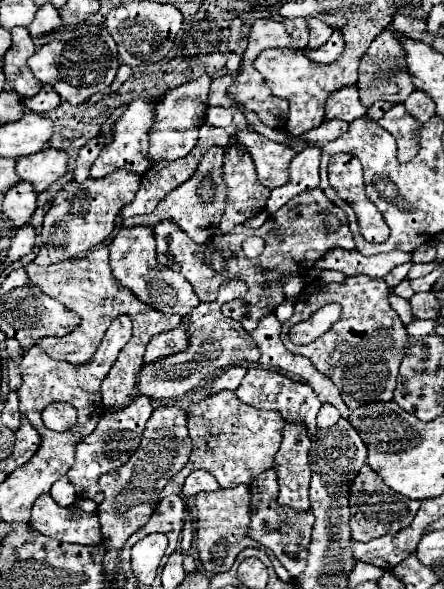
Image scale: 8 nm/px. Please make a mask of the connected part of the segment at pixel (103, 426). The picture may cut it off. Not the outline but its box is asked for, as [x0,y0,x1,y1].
[68,395,154,503]

